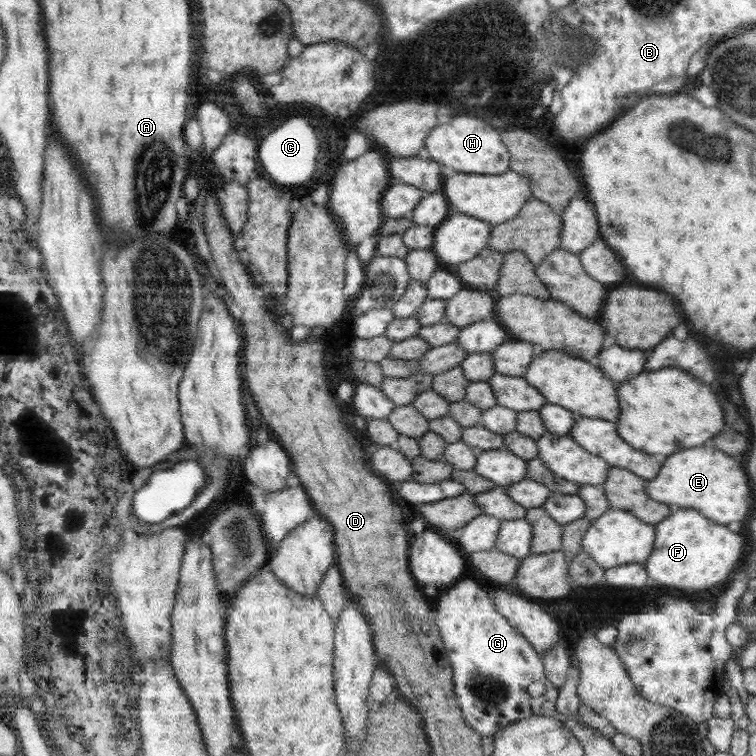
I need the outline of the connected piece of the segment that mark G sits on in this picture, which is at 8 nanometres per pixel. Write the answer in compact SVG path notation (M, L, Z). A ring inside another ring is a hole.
M464 576L460 580L457 580L450 588L438 593L438 596L438 606L435 609L435 623L440 631L440 636L444 648L446 649L448 660L451 662L450 667L452 668L453 673L453 687L455 695L457 696L457 705L463 712L466 724L469 724L470 728L473 728L476 732L478 732L478 734L481 734L481 736L494 737L499 730L506 728L506 726L508 726L511 722L518 722L519 720L528 718L529 716L544 715L556 717L557 710L555 702L559 691L549 680L546 680L546 670L544 669L541 655L532 648L532 645L524 638L524 636L521 635L521 632L512 628L510 623L496 610L492 596L489 596L486 590L483 587L480 587L480 584L474 580L474 578L464 578ZM532 684L540 684L540 686L542 686L542 692L540 692L541 697L532 697L536 696L536 694L530 694L530 686L532 686Z

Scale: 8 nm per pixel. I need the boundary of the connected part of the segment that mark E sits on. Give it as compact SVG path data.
M698 446L662 457L658 474L645 484L646 494L675 508L694 509L714 523L736 527L753 510L751 485L744 464L713 446Z

